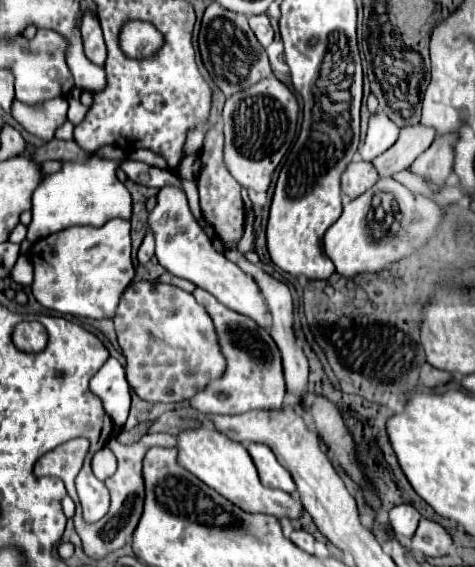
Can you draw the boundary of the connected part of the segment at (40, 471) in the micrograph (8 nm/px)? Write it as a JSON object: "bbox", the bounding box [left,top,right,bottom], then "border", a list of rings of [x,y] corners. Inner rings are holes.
{"bbox":[34,439,89,501],"border":[[[72,439],[68,443],[62,443],[62,447],[56,447],[54,451],[50,451],[48,455],[44,455],[35,463],[34,475],[38,478],[54,475],[54,477],[62,479],[68,495],[74,501],[78,501],[76,489],[74,489],[74,479],[82,467],[82,461],[88,454],[89,446],[89,441],[82,439]]]}

